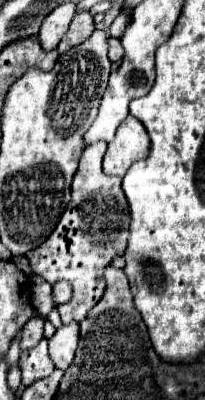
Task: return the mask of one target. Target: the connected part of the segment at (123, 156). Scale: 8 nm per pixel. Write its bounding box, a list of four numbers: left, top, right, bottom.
[103,115,151,177]

